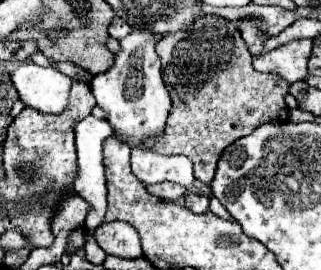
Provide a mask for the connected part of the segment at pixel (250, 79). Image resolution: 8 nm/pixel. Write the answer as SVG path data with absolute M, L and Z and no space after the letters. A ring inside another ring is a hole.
M200 16L192 30L160 38L160 42L156 44L156 54L162 60L162 78L166 90L170 92L172 108L164 128L164 142L154 148L164 154L188 156L194 164L194 176L202 184L210 186L216 174L216 164L226 146L242 136L252 134L262 124L280 126L288 122L288 106L284 102L284 90L288 90L288 82L284 82L284 78L276 78L274 74L254 70L252 56L234 22L220 16Z

